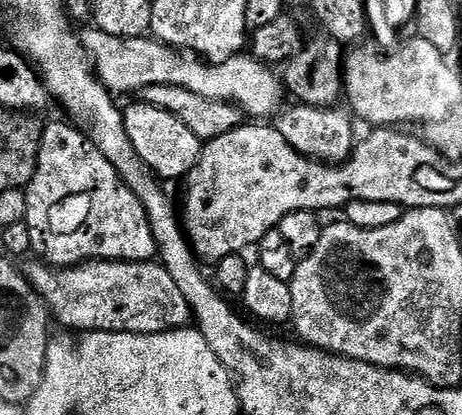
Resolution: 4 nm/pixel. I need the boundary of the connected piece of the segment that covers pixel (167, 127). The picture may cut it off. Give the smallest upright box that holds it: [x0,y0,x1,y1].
[122,100,204,179]

